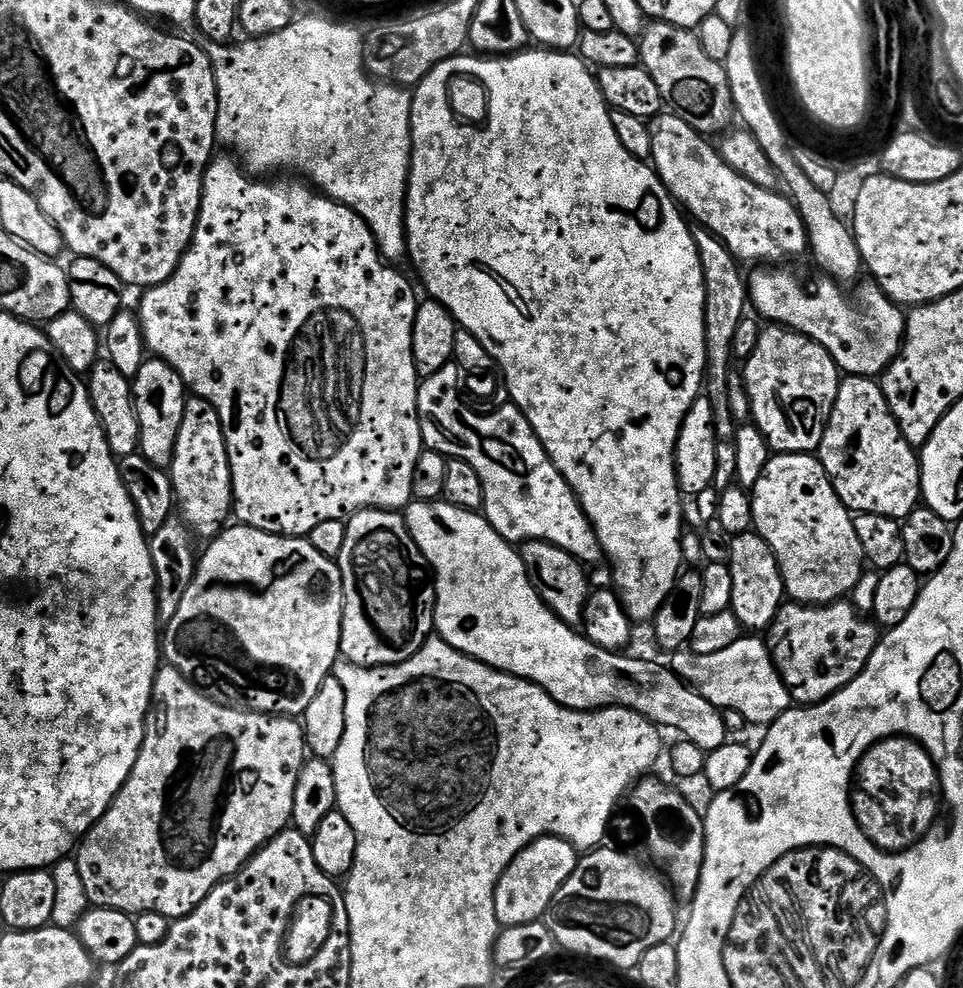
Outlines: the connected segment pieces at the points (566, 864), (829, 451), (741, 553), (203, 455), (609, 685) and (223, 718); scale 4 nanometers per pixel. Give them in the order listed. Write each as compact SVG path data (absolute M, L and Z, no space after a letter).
M543 836L534 841L502 874L494 890L494 914L504 928L543 921L548 915L548 907L554 902L554 894L562 890L566 878L574 874L578 850L570 842L553 836Z
M850 375L841 379L818 459L838 498L853 513L882 514L903 522L921 503L920 457L906 442L875 379Z
M749 530L740 536L731 537L726 563L733 583L732 607L741 629L760 634L776 621L780 605L785 603L786 593L782 574L770 546L755 531Z
M189 395L184 401L182 430L178 430L178 442L174 446L170 475L175 507L178 509L179 519L188 531L197 537L217 536L229 523L234 512L230 458L218 410L214 410L210 402L194 395Z
M413 499L403 518L418 550L426 558L434 581L435 631L439 639L454 646L454 650L500 672L542 686L542 690L546 690L546 694L550 694L550 698L554 698L554 702L563 708L579 712L597 712L599 708L634 710L661 729L677 728L687 743L698 746L704 754L718 750L718 746L729 739L728 728L724 725L725 713L706 702L706 698L702 698L695 688L685 684L667 663L655 664L652 660L635 660L619 651L607 652L605 648L590 642L573 625L559 620L534 590L519 551L503 540L479 511L460 509L443 499Z
M160 667L156 671L152 706L148 709L148 724L144 727L144 741L142 750L138 754L138 762L134 762L134 770L130 770L130 778L126 778L122 790L116 795L104 817L97 824L92 825L88 835L81 839L74 856L78 874L82 878L82 886L86 886L89 905L126 912L133 918L139 916L141 912L157 912L171 921L180 920L186 914L193 912L204 901L206 894L214 890L214 886L218 886L235 872L242 870L259 848L270 843L279 832L283 832L291 825L294 786L298 786L298 774L302 770L305 759L304 726L299 719L290 716L266 716L263 712L250 712L227 704L219 704L218 701L211 700L206 693L201 692L177 668Z

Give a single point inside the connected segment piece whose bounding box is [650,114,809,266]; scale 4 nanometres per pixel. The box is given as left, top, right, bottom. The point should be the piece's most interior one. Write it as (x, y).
(755, 224)

